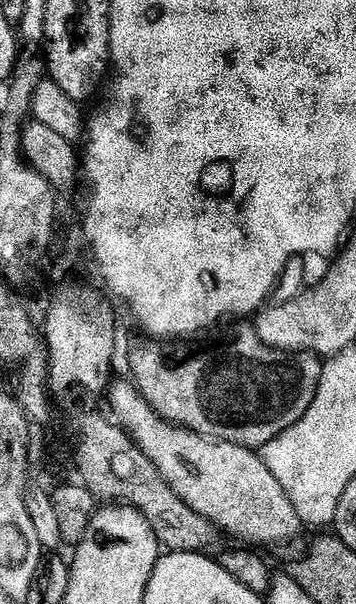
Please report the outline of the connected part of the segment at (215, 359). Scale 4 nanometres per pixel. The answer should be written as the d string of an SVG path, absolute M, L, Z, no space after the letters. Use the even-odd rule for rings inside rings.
M237 334L229 346L229 354L213 350L210 354L197 354L178 366L168 366L161 359L160 341L149 336L141 338L118 337L116 355L129 369L128 377L135 383L142 398L168 421L184 426L204 438L215 438L218 442L230 442L236 446L246 446L254 452L260 451L271 440L275 440L287 428L294 426L309 411L317 384L321 381L323 362L312 352L297 352L286 362L277 362L283 357L280 349L272 345L264 346L253 334Z

